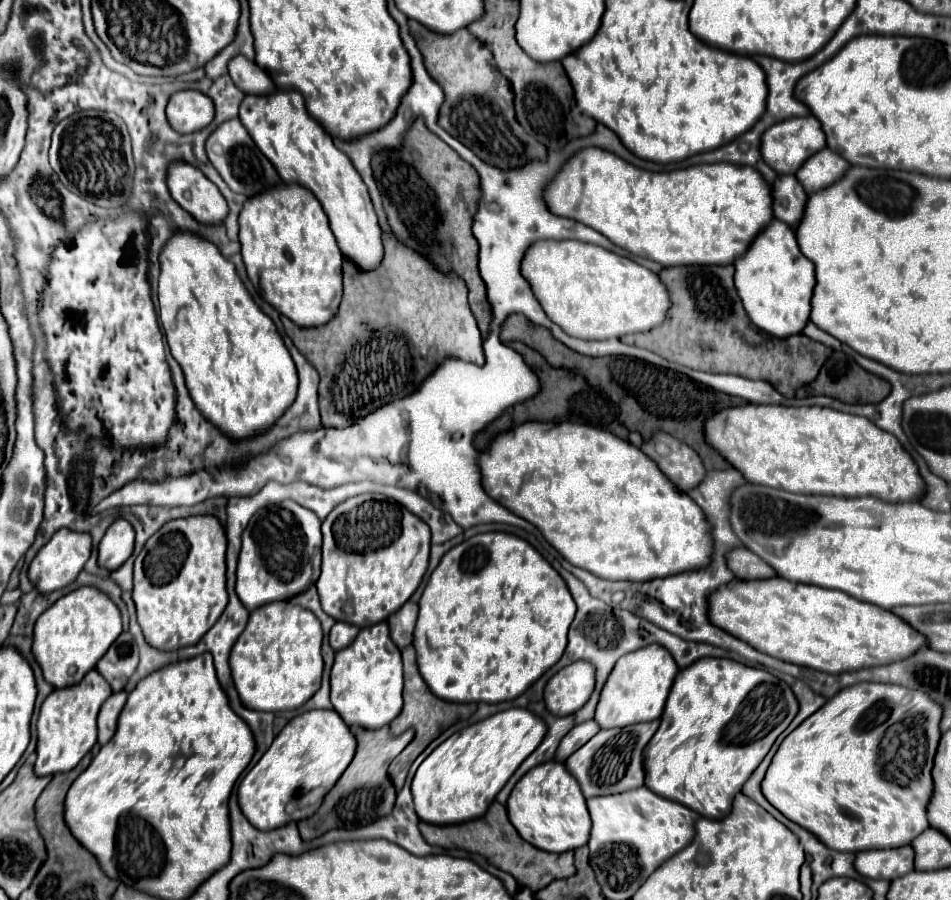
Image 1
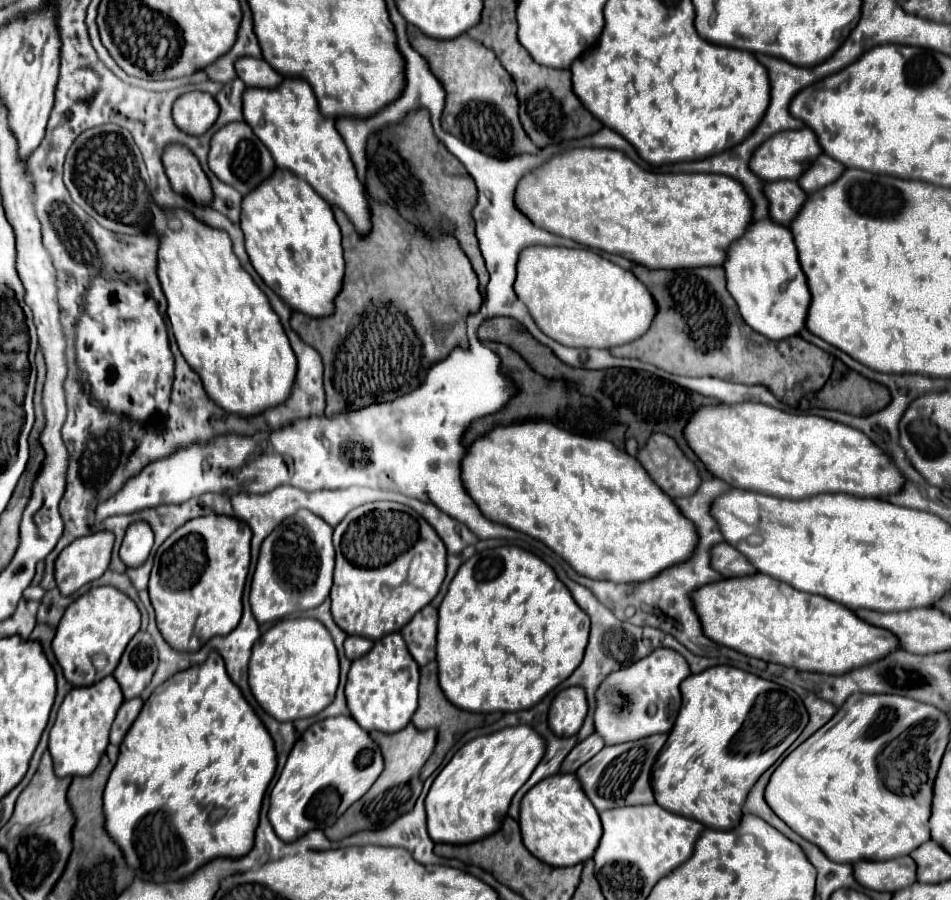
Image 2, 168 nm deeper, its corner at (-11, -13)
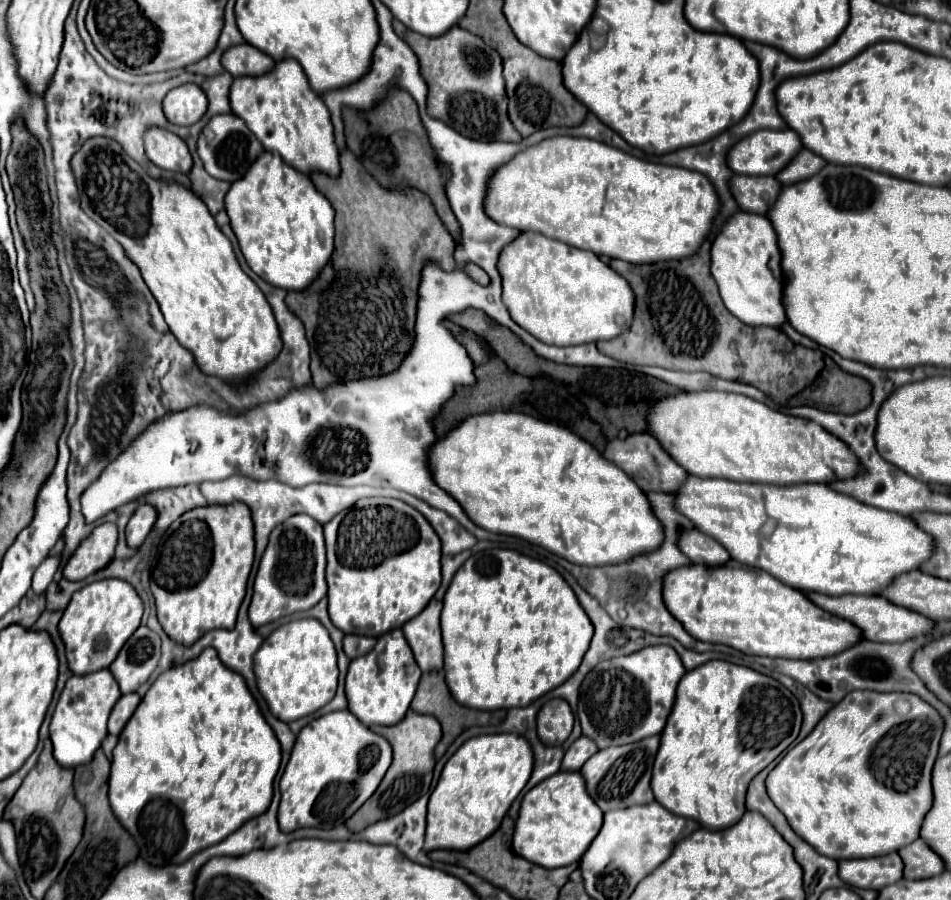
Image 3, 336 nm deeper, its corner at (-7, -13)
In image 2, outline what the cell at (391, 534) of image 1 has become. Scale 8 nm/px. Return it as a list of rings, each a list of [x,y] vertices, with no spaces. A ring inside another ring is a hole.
[[[369,502],[351,510],[333,530],[335,578],[331,614],[335,624],[369,640],[399,632],[439,592],[445,578],[445,544],[433,526],[399,502]]]

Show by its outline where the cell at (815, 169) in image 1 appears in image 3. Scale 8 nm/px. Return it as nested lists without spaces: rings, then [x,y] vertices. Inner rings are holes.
[[[801,150],[801,152],[791,160],[791,164],[777,174],[777,178],[779,178],[779,182],[783,182],[785,186],[797,184],[797,182],[803,182],[803,180],[815,176],[825,164],[827,164],[827,162],[825,162],[823,158],[819,158],[817,154],[813,154],[811,150]]]

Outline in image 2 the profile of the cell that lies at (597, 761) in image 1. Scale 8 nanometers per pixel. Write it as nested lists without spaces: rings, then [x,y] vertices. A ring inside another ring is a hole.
[[[655,734],[643,740],[635,740],[635,742],[605,746],[599,754],[595,754],[589,762],[585,762],[577,770],[577,778],[583,784],[583,790],[587,798],[593,802],[593,806],[599,812],[603,812],[609,808],[619,808],[619,806],[655,802],[649,778],[651,778],[651,766],[661,746],[665,744],[665,740],[667,740],[667,734]]]

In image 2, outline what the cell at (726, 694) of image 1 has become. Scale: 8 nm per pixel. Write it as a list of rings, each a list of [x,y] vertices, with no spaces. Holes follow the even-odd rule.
[[[713,666],[711,670],[703,670],[703,674],[691,674],[689,678],[685,678],[681,682],[681,694],[683,694],[683,704],[681,704],[681,710],[679,710],[679,716],[675,720],[675,726],[673,730],[669,732],[669,738],[663,746],[663,750],[659,752],[659,758],[655,760],[655,766],[653,766],[653,776],[651,776],[651,786],[655,790],[655,800],[659,806],[663,806],[665,810],[671,810],[675,814],[683,814],[685,818],[695,818],[699,822],[703,822],[707,828],[715,828],[715,830],[731,830],[735,828],[739,822],[741,822],[741,810],[743,810],[743,804],[745,804],[745,798],[751,790],[751,786],[759,780],[759,776],[777,762],[777,758],[797,740],[797,736],[803,732],[803,728],[807,726],[807,710],[803,706],[803,702],[799,700],[799,696],[789,690],[789,688],[783,688],[775,682],[769,682],[769,680],[763,680],[751,672],[745,672],[745,670],[739,670],[739,668],[733,668],[733,666]]]

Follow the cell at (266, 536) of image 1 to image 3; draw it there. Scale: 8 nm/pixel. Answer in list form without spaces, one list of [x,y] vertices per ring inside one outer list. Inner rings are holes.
[[[295,514],[279,524],[259,562],[249,606],[249,620],[255,628],[275,622],[293,612],[313,608],[327,594],[325,582],[325,540],[323,526],[307,514]]]

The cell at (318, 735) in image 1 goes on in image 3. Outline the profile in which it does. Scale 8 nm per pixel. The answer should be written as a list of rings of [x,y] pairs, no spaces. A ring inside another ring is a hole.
[[[349,710],[331,712],[313,720],[299,732],[289,764],[279,782],[279,790],[281,790],[281,804],[279,804],[279,816],[277,816],[279,828],[283,832],[293,832],[305,826],[335,828],[339,826],[339,822],[343,824],[375,792],[389,764],[391,764],[391,746],[387,744],[387,740],[379,734],[373,734]]]

